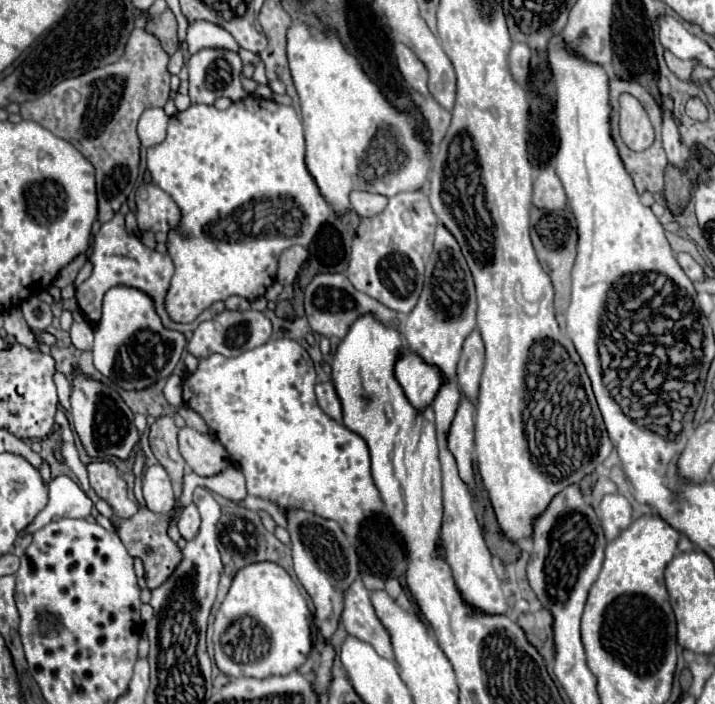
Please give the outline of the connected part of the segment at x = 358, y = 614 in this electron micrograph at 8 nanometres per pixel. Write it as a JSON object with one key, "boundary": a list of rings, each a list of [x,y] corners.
{"boundary":[[[357,579],[345,595],[345,609],[343,609],[341,623],[349,635],[355,635],[357,639],[363,639],[365,643],[371,643],[371,647],[375,647],[379,655],[395,661],[391,635],[383,627],[381,619],[375,615],[371,595],[365,589],[361,579]]]}

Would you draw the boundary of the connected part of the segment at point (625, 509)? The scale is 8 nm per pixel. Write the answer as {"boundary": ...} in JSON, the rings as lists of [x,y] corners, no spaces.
{"boundary":[[[605,495],[599,505],[599,521],[607,541],[631,525],[631,503],[623,495]]]}

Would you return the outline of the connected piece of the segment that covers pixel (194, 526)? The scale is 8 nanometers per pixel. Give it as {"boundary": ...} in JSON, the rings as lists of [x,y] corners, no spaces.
{"boundary":[[[187,505],[177,521],[179,533],[185,541],[191,541],[199,533],[199,509],[195,505]]]}

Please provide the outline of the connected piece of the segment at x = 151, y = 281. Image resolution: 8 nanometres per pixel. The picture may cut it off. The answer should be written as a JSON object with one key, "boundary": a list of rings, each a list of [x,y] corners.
{"boundary":[[[115,213],[115,217],[107,223],[101,225],[99,233],[93,237],[93,247],[91,247],[91,263],[93,263],[93,273],[91,277],[81,283],[77,287],[77,303],[79,303],[79,309],[81,313],[85,315],[85,319],[95,325],[99,323],[99,315],[101,315],[101,303],[103,303],[103,295],[111,289],[111,287],[139,287],[139,291],[147,291],[147,295],[151,295],[151,301],[153,301],[153,307],[157,311],[157,315],[161,317],[161,323],[163,327],[167,329],[173,329],[173,331],[179,331],[179,333],[185,333],[185,331],[193,332],[198,325],[208,319],[213,319],[215,315],[223,313],[225,311],[225,303],[213,303],[209,309],[205,309],[191,325],[179,325],[179,323],[173,323],[165,309],[163,309],[163,299],[165,299],[165,293],[169,289],[169,281],[173,277],[173,263],[171,263],[171,257],[169,255],[163,255],[155,249],[149,249],[145,247],[135,235],[129,235],[125,231],[125,219],[121,213]]]}

